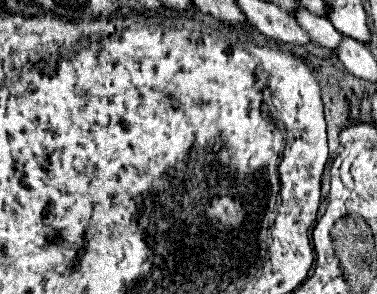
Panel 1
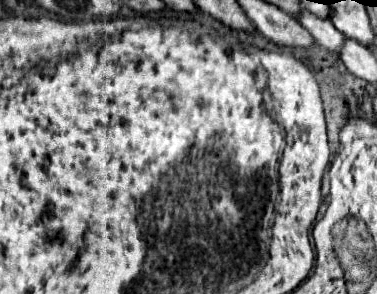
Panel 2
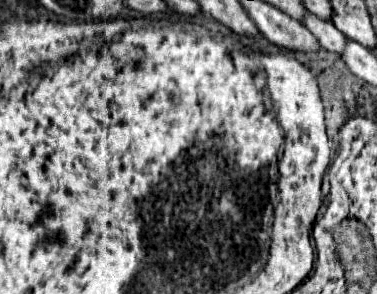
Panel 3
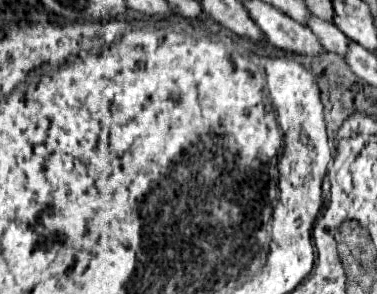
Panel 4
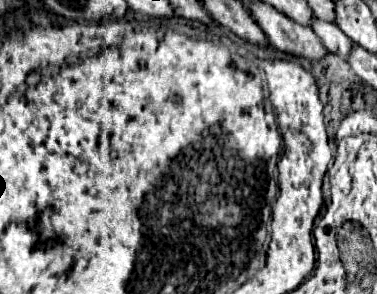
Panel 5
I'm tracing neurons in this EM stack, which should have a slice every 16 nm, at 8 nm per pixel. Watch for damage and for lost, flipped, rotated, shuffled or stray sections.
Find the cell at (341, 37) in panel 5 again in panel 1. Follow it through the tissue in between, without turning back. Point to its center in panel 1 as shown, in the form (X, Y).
(320, 29)

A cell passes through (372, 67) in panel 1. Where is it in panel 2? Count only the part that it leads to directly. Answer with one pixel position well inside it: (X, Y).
(359, 60)

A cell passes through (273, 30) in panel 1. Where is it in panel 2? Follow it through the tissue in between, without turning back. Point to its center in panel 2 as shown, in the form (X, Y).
(279, 28)

